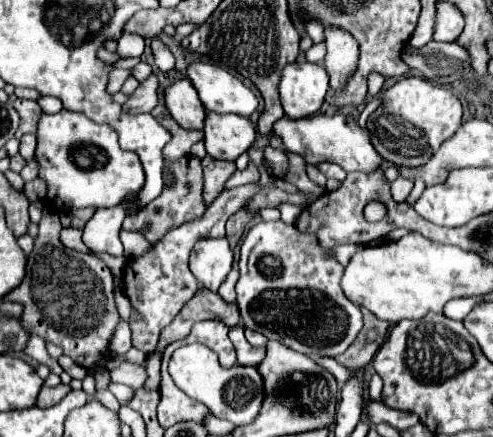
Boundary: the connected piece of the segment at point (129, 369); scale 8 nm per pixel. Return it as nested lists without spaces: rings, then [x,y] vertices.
[[[122,363],[118,369],[110,371],[110,377],[114,383],[124,383],[124,385],[130,385],[134,389],[140,389],[146,381],[146,369],[144,369],[144,365]]]

